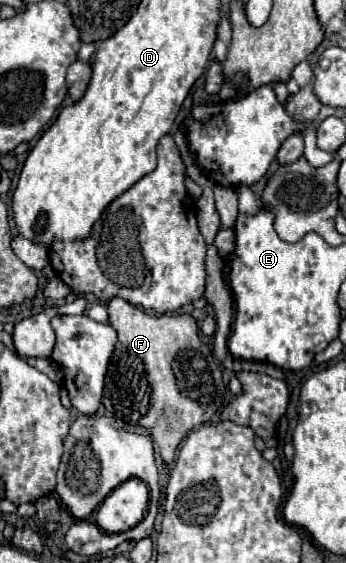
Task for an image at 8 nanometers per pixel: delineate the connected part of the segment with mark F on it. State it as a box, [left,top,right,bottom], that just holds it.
[102,297,226,465]

